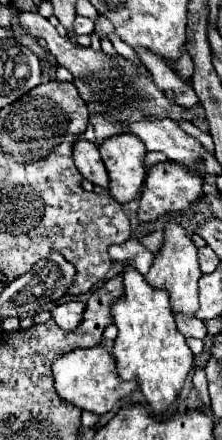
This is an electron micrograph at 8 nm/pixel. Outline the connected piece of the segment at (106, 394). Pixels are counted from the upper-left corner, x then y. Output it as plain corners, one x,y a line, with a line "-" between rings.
91,347
91,349
75,349
67,353
65,357
55,359
53,363
53,375
55,375
55,389
61,397
61,401
71,403
79,407
81,411
91,411
97,415
103,415
115,407
123,399
123,387
121,379
115,369
113,355
103,347

